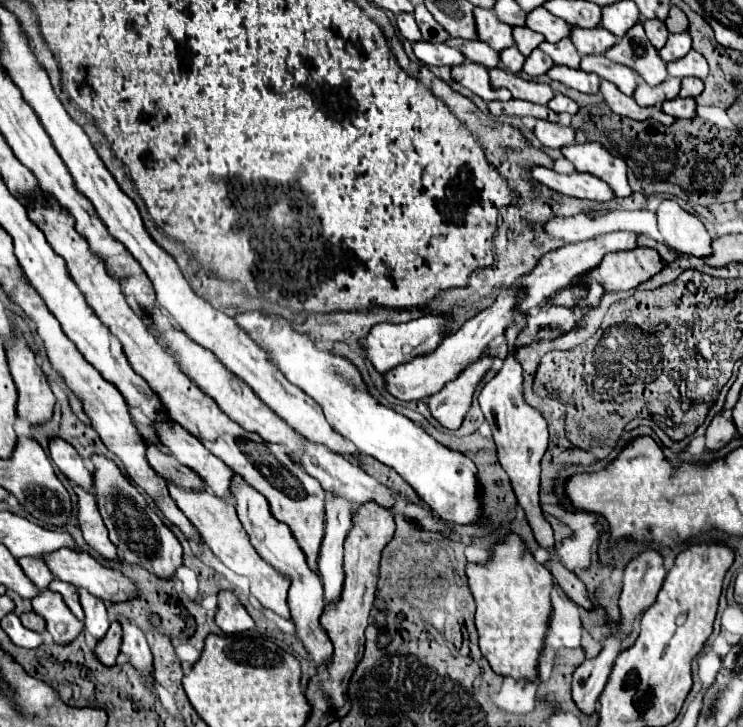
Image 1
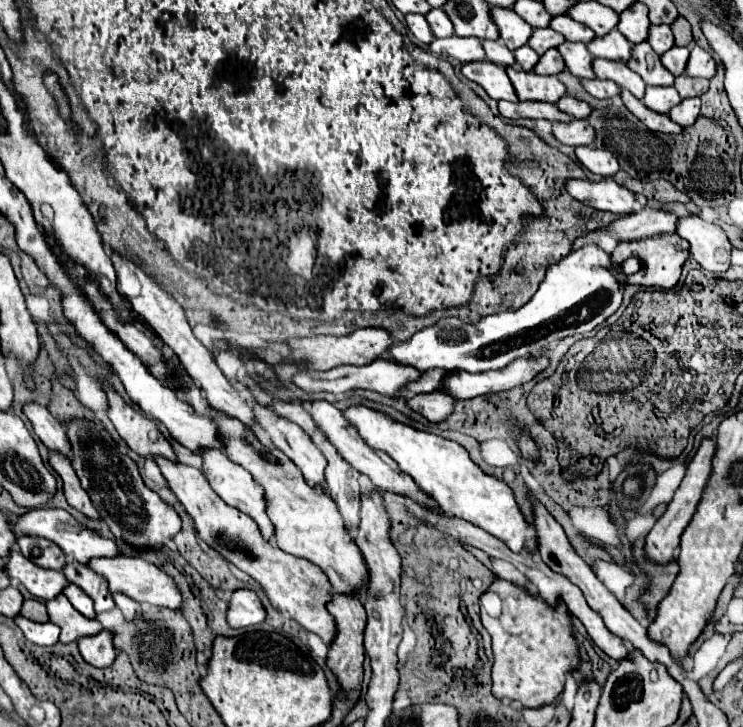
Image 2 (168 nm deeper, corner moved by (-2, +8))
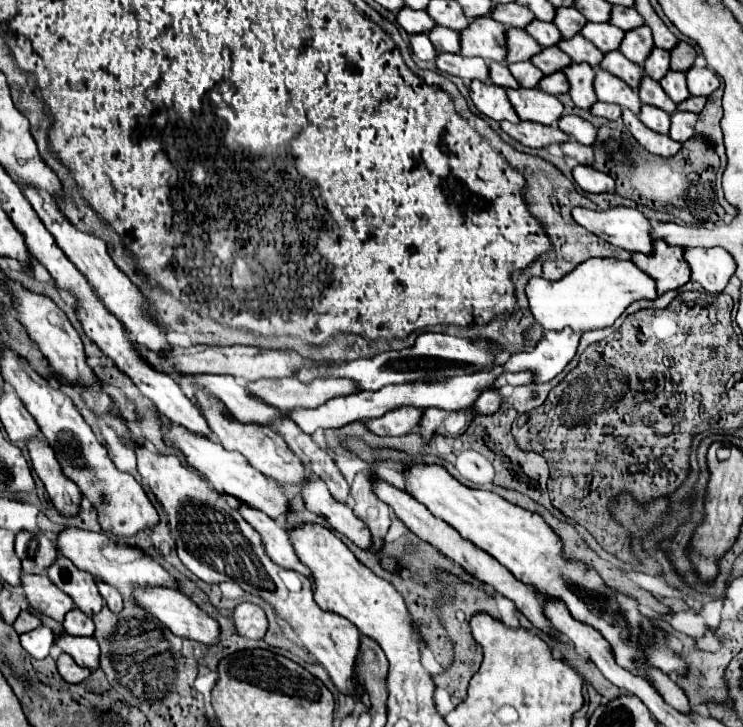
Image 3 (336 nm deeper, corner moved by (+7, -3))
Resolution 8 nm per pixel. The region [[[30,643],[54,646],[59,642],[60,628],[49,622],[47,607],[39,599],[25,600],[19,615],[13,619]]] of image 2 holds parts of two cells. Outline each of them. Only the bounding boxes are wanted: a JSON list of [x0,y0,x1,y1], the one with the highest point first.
[[19,598,49,622],[13,615,60,646]]

